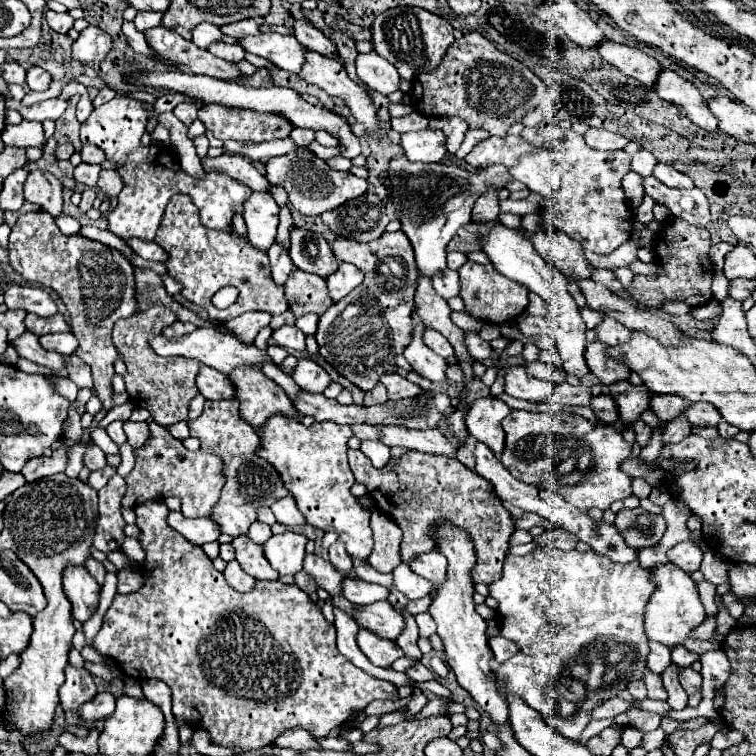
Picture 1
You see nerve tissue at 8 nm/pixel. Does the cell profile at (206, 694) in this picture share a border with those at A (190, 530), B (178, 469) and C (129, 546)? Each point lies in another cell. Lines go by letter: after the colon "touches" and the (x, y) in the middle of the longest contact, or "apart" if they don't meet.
A: touches (178, 532)
B: touches (148, 501)
C: touches (144, 551)

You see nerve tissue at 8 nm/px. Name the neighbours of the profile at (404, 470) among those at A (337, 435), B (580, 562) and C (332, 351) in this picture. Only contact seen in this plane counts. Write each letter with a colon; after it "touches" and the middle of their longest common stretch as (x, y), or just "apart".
A: touches (349, 466)
B: touches (501, 571)
C: apart

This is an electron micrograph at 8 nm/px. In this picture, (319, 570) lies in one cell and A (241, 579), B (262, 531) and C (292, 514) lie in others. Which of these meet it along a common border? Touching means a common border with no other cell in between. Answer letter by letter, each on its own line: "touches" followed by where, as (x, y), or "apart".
A: apart
B: apart
C: apart

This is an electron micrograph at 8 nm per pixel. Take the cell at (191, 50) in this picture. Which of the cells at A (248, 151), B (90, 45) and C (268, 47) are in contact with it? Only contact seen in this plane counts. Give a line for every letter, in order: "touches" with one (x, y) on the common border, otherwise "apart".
A: apart
B: apart
C: apart

